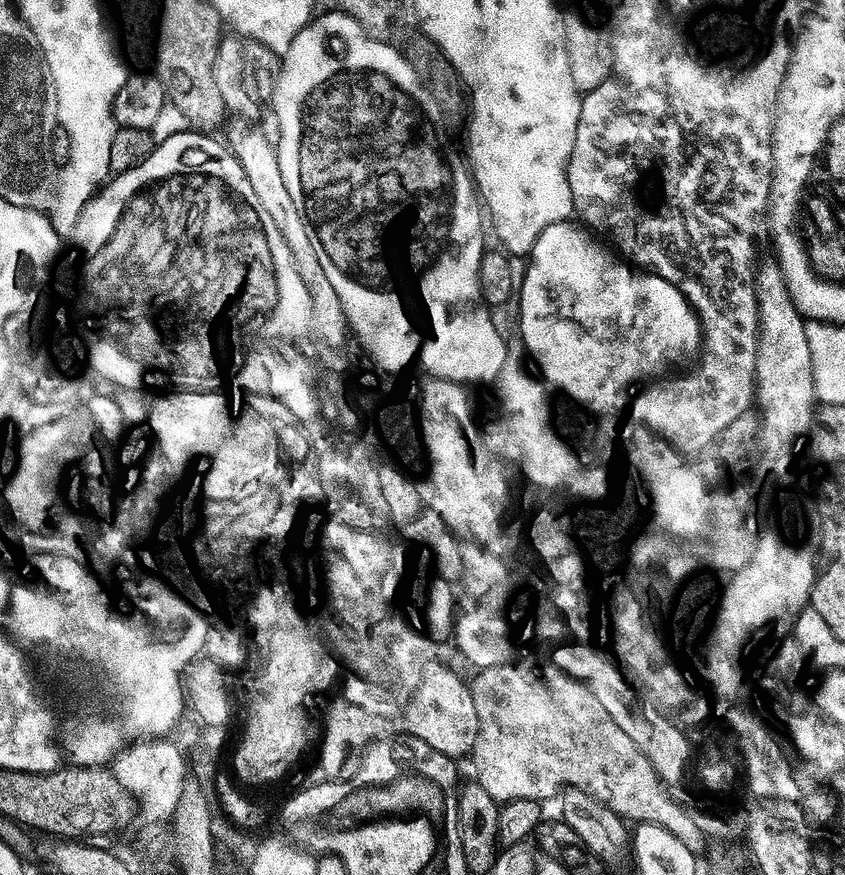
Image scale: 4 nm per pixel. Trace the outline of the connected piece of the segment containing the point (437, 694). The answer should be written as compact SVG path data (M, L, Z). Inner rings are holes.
M429 663L422 686L416 692L416 697L404 709L402 723L409 737L426 742L433 751L448 755L450 759L457 762L463 761L463 756L464 759L471 757L474 746L478 742L478 710L474 706L471 683L467 679L464 681L454 669L447 668L444 664Z

